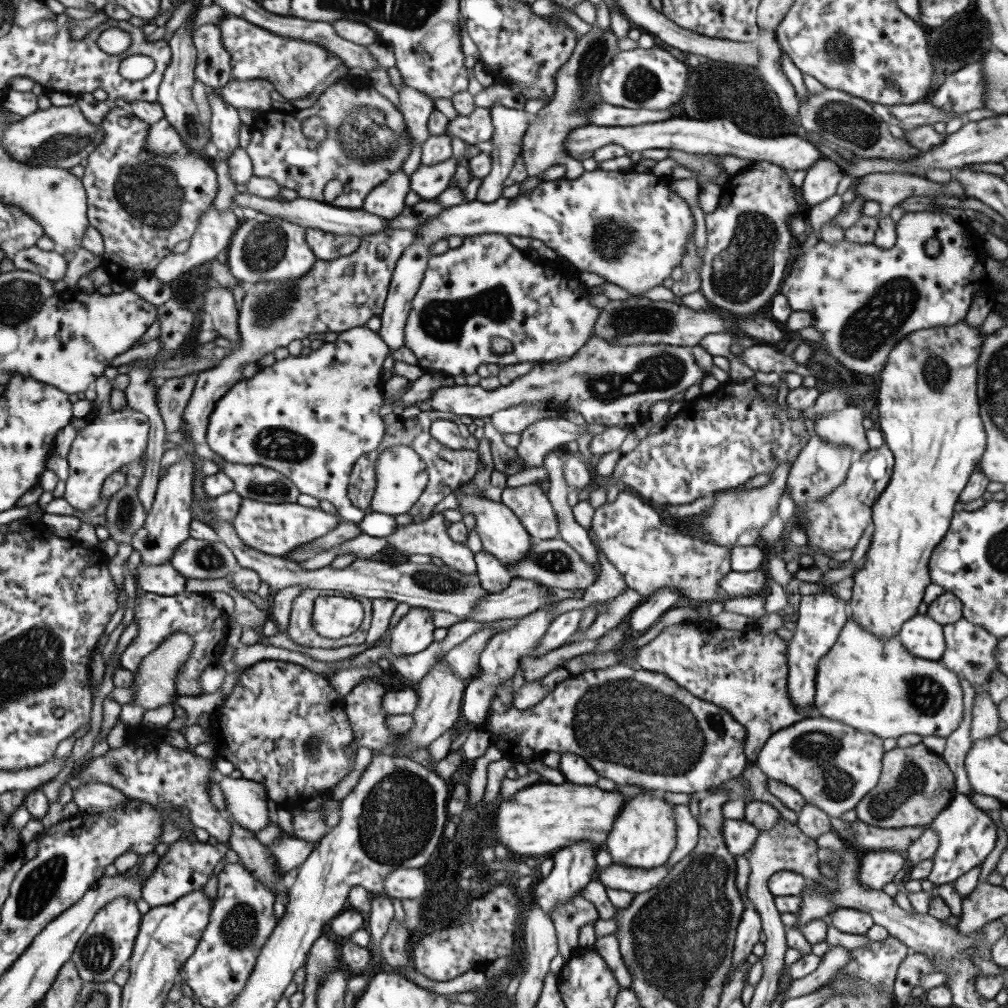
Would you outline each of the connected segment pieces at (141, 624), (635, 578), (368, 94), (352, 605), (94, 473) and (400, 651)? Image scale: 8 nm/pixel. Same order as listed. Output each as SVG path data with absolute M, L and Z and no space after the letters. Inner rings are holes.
M186 590L176 596L160 596L147 592L142 597L137 597L136 593L135 603L133 621L138 624L138 631L135 632L134 641L121 653L119 664L124 669L135 673L140 668L142 660L148 654L152 654L164 640L168 640L168 637L176 632L178 634L186 632L192 637L194 647L192 647L190 659L182 665L182 669L178 668L179 673L174 679L174 686L178 696L196 696L202 693L200 674L215 663L229 664L234 658L235 650L227 647L225 618L219 615L220 611L214 607L210 595Z
M622 489L615 501L598 507L593 514L593 521L588 532L590 529L595 532L605 557L618 569L618 572L622 573L627 586L641 597L650 597L660 588L673 588L682 596L689 598L693 605L709 604L711 601L720 600L719 582L732 571L729 548L705 542L697 536L691 537L679 533L676 527L662 522L656 508L634 492Z
M346 75L327 87L313 106L290 111L268 110L256 114L253 124L250 125L252 139L246 146L246 153L250 156L253 172L256 177L272 178L280 187L294 190L299 198L306 198L326 203L324 188L331 180L338 180L342 184L342 192L332 202L331 206L337 206L348 210L361 209L366 196L376 186L392 178L392 174L403 171L403 164L412 153L414 145L407 132L407 126L403 114L385 96L382 96L371 83L364 81L358 84L352 75ZM308 117L324 117L329 129L326 140L316 143L306 139L302 133L303 122Z
M318 597L312 612L314 632L328 640L340 640L356 632L364 618L360 601L350 597Z
M126 407L112 411L106 416L90 414L86 426L77 432L71 444L67 461L69 477L65 480L66 488L62 498L76 510L90 510L98 504L103 482L124 465L138 460L147 451L149 439L148 420L137 410Z
M410 607L408 614L385 633L391 654L404 658L427 650L435 642L434 628L428 609Z

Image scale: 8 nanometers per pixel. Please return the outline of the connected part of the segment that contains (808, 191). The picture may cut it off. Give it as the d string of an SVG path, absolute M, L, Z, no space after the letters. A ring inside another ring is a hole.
M820 158L807 172L806 179L801 189L803 195L800 199L807 205L808 209L815 207L833 196L842 181L842 174L830 158Z

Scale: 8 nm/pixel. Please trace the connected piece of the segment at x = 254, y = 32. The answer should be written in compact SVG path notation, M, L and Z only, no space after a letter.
M226 15L219 24L224 48L231 56L232 79L269 80L286 100L308 98L335 68L343 65L340 57L329 55L322 45L278 36L234 15Z

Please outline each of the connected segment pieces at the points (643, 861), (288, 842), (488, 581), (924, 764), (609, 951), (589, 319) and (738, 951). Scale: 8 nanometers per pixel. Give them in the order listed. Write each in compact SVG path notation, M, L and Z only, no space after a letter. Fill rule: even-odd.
M656 791L653 795L640 793L633 798L625 798L624 808L616 817L603 847L610 853L613 864L652 868L666 863L677 843L673 806L662 799L661 792Z
M282 831L282 841L278 845L266 845L269 853L277 862L279 873L284 876L293 868L298 868L312 852L314 841L304 839L294 839Z
M481 549L475 553L474 558L477 566L476 573L487 594L498 594L511 583L512 574L493 554Z
M924 743L909 748L896 747L884 754L878 784L856 805L858 820L880 828L902 828L923 826L932 823L941 810L954 798L955 776L940 755L933 754Z
M608 934L602 938L598 938L593 948L610 967L621 988L628 989L631 985L633 975L626 968L625 962L623 961L621 952L619 951L617 936L615 934Z
M500 233L464 237L457 248L430 256L427 267L404 329L404 346L412 350L423 370L466 377L474 374L482 364L504 367L568 359L588 342L600 314L600 309L588 302L589 288L578 277L558 274L550 262L530 259L526 252L512 245L508 237ZM494 336L510 340L512 350L504 353L492 350L490 340Z
M754 907L745 908L737 928L729 976L735 971L735 968L742 962L742 960L750 956L752 947L758 940L760 940L761 930L762 923L760 913Z

